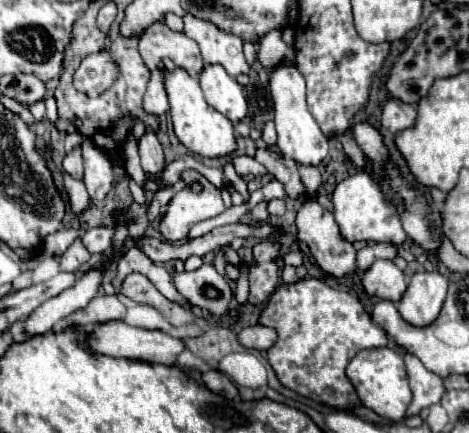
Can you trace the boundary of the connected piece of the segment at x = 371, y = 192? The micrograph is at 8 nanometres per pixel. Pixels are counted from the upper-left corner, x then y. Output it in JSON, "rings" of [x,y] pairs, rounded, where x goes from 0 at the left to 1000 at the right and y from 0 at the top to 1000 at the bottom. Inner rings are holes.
{"rings":[[[759,397],[755,406],[742,406],[738,416],[729,416],[712,439],[708,467],[712,467],[712,503],[725,522],[729,545],[742,559],[840,554],[844,564],[857,564],[866,554],[866,536],[857,527],[844,476],[823,457],[810,425],[785,397]]]}

